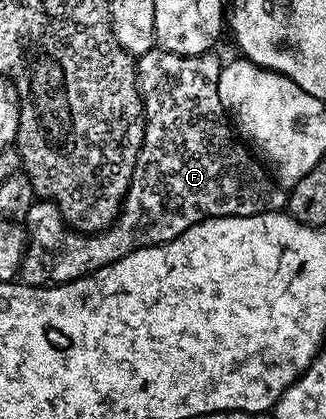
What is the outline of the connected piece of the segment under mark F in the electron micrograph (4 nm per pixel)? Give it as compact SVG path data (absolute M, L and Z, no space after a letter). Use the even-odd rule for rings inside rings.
M214 53L162 58L166 59L151 58L146 61L151 63L146 63L143 67L141 64L137 68L138 89L142 92L142 106L146 112L146 132L138 154L138 166L134 168L130 188L122 203L122 210L118 212L118 218L104 231L83 234L66 224L55 203L35 201L24 220L26 252L22 254L20 272L21 282L27 283L29 287L48 287L90 275L142 247L161 247L180 237L192 225L203 223L205 219L259 215L265 211L280 211L285 208L287 188L251 154L247 144L236 134L227 111L222 108L218 82L224 66L223 60L218 60Z

